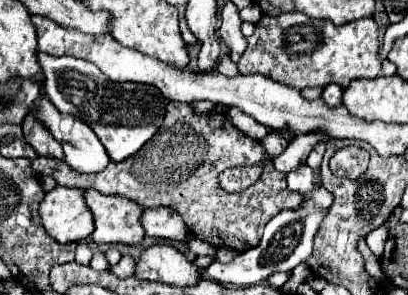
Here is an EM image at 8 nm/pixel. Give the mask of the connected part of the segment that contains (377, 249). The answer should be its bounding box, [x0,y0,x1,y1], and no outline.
[370,226,388,258]

